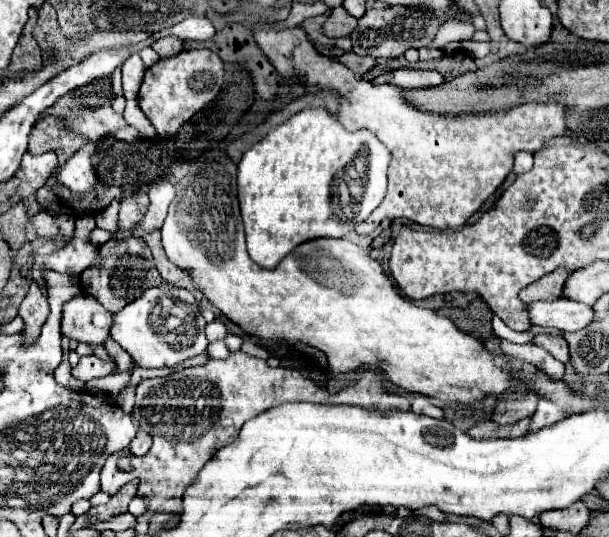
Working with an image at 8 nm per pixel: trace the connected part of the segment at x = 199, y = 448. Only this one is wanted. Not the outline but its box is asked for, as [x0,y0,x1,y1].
[100,352,411,514]

